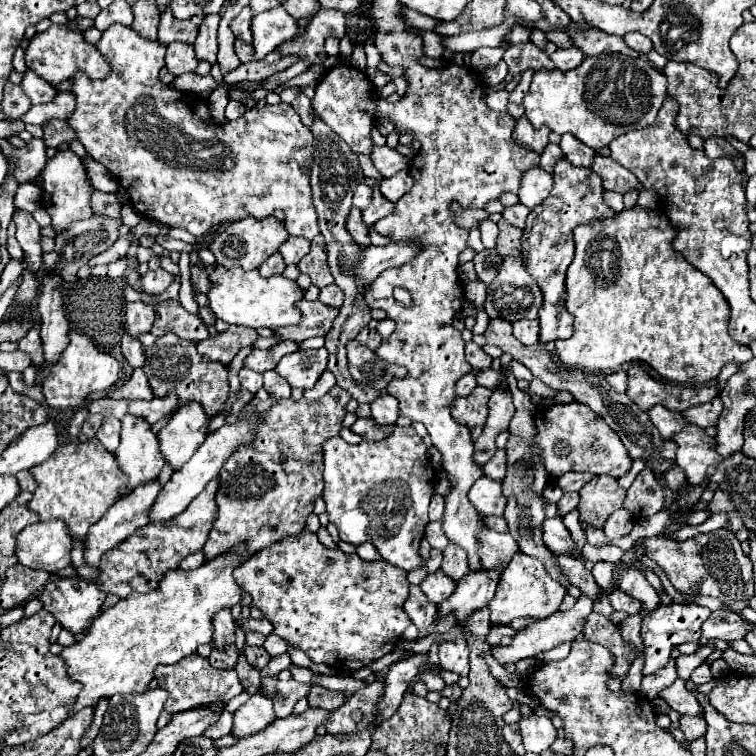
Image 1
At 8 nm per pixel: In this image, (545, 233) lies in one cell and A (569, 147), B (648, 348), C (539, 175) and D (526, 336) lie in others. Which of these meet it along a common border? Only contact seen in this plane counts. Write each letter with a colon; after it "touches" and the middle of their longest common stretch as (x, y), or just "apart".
A: touches (576, 165)
B: touches (567, 270)
C: touches (548, 195)
D: touches (538, 331)

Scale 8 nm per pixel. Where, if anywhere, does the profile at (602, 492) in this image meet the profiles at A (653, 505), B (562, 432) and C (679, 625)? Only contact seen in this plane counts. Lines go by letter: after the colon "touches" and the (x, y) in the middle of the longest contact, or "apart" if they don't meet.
A: touches (624, 497)
B: touches (607, 475)
C: apart

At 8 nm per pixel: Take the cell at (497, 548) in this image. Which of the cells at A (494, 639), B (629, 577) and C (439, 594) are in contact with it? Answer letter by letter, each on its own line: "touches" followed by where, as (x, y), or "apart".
A: apart
B: apart
C: apart

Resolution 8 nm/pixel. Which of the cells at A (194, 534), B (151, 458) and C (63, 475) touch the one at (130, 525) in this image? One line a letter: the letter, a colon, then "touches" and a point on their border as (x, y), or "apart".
A: touches (120, 543)
B: touches (139, 485)
C: touches (99, 518)

